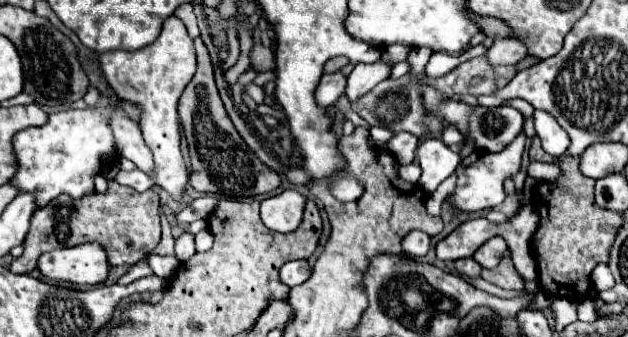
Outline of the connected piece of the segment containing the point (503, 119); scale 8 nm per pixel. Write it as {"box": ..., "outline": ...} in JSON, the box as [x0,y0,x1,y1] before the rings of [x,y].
{"box":[407,48,523,152],"outline":[[[413,48],[407,56],[407,62],[411,66],[409,70],[409,80],[411,84],[415,84],[421,92],[421,100],[423,100],[423,106],[425,106],[425,116],[431,116],[431,118],[437,118],[439,122],[443,122],[445,126],[455,126],[461,134],[463,134],[463,140],[465,144],[469,140],[473,140],[475,148],[477,150],[485,150],[485,152],[499,152],[499,150],[505,150],[515,138],[517,134],[523,130],[523,116],[519,110],[511,108],[511,106],[495,106],[495,108],[485,108],[485,106],[473,106],[473,104],[467,104],[467,102],[461,102],[461,100],[453,100],[453,98],[447,98],[441,90],[437,90],[435,86],[429,86],[425,82],[427,74],[425,74],[425,66],[429,62],[429,56],[431,56],[431,50],[429,48]]]}

